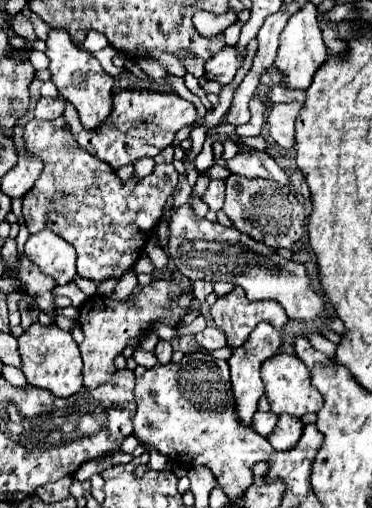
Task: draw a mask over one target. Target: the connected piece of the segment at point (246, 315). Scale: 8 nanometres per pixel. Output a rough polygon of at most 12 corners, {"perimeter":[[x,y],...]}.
{"perimeter":[[242,288],[210,308],[228,346],[242,346],[258,322],[282,328],[276,300],[250,302]]}

